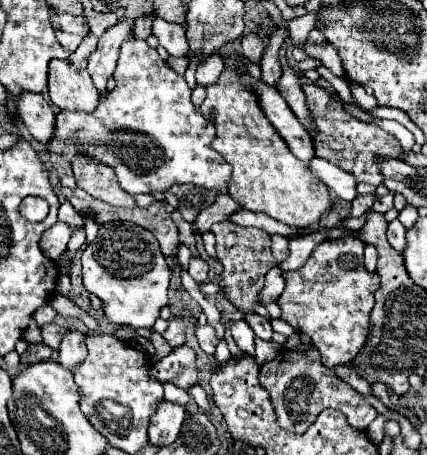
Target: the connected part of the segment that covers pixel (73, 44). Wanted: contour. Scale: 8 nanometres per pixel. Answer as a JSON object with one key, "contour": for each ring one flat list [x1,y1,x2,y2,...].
{"contour":[[61,31,56,32,56,37,59,43,61,43,69,53,73,53,73,51,77,49,77,45,82,41,82,37,79,35,64,35]]}

